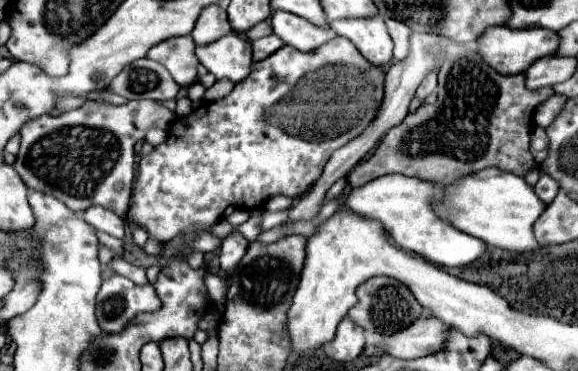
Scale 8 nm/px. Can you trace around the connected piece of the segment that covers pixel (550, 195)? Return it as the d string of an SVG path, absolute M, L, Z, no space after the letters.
M540 174L540 180L536 182L534 190L536 190L536 194L538 194L540 200L544 200L546 204L550 204L554 200L556 192L558 192L558 182L552 180L548 174Z

